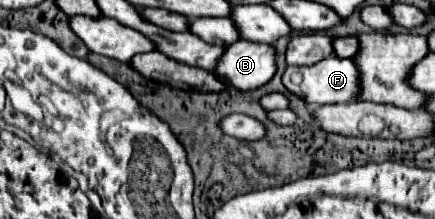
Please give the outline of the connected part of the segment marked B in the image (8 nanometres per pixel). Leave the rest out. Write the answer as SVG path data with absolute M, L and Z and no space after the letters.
M235 42L227 46L221 66L215 70L229 86L255 90L265 86L277 72L277 50L271 44Z

